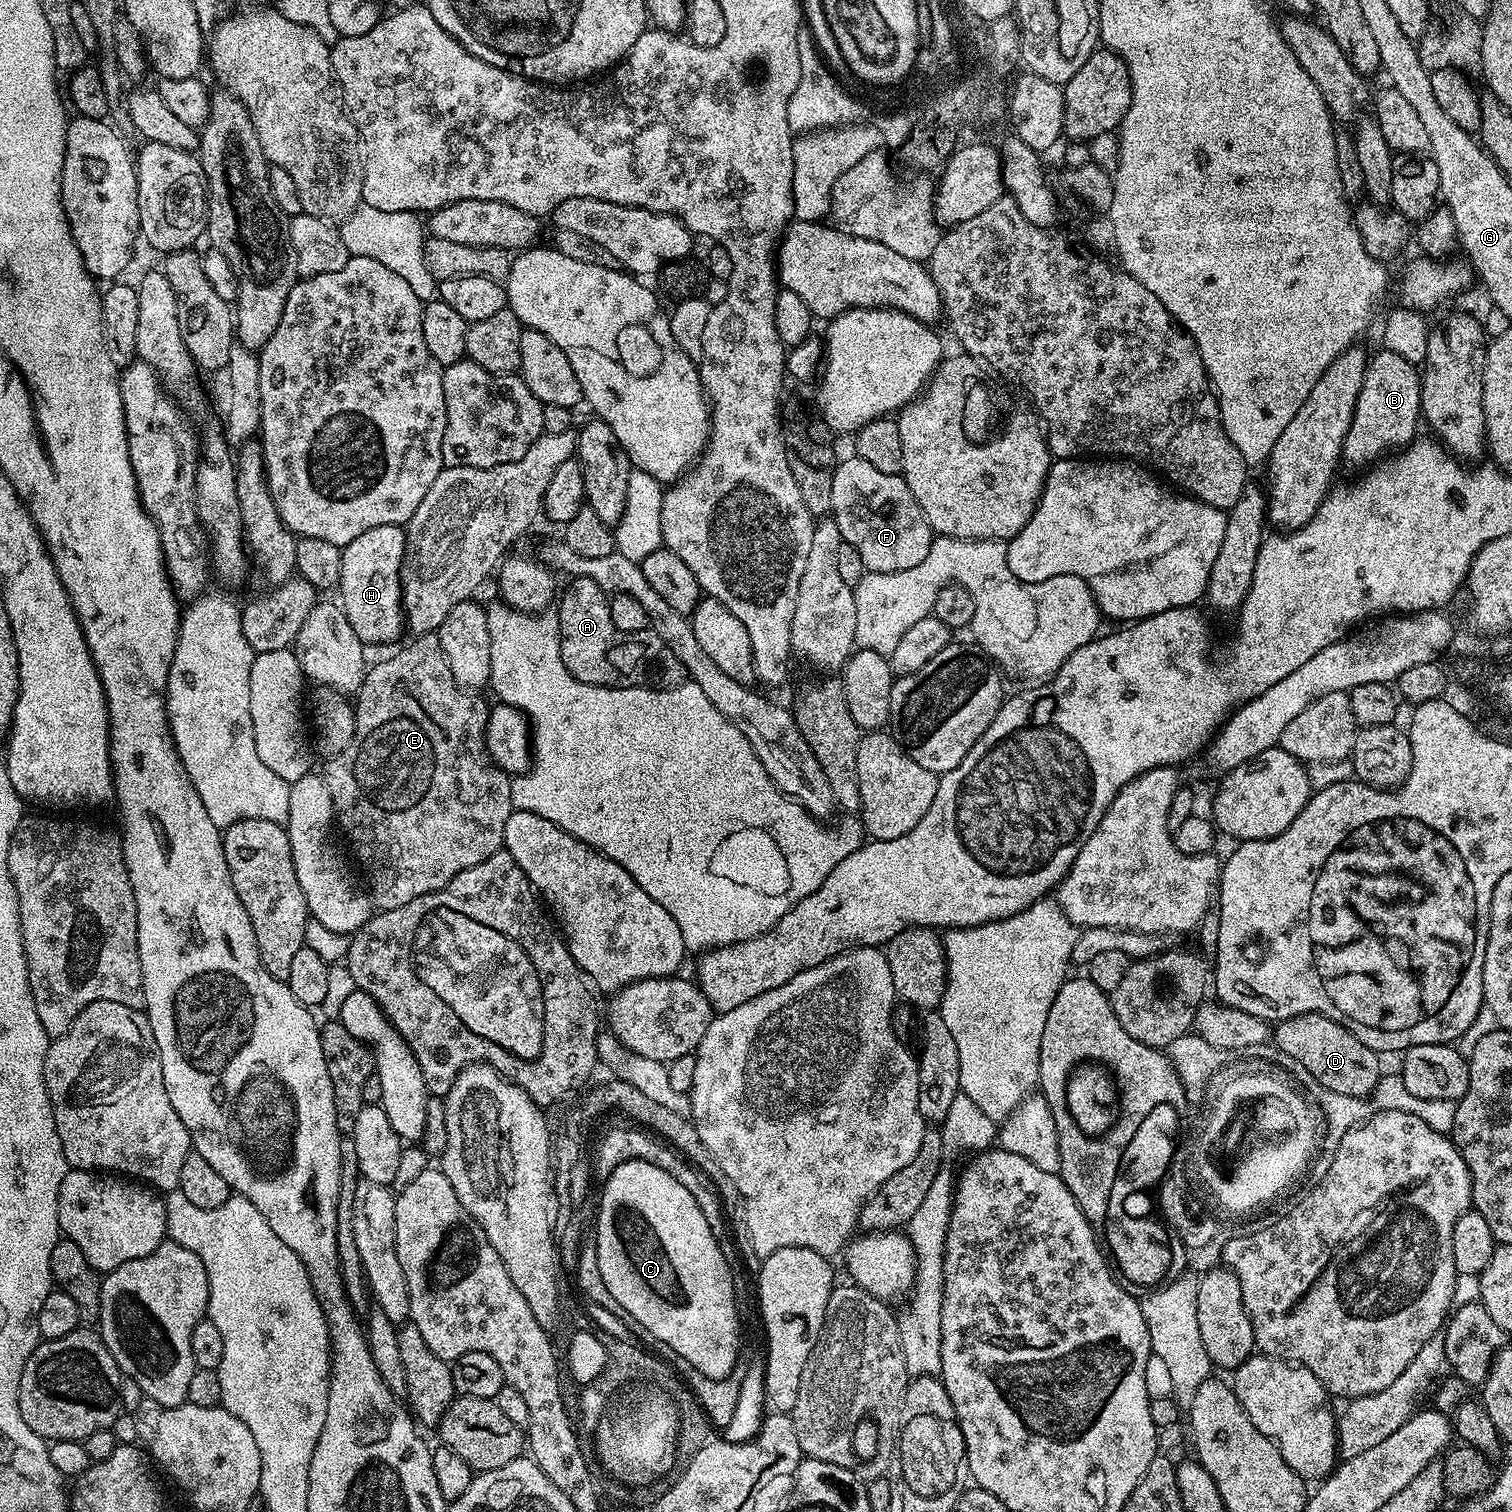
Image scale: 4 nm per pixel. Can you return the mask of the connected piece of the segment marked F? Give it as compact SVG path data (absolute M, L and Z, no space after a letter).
M859 458L841 459L833 474L834 502L830 513L840 531L840 539L862 554L870 572L910 570L926 558L934 533L919 508L903 475L882 474L870 462Z

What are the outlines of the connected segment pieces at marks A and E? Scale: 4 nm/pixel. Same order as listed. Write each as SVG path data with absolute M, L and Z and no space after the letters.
M577 576L567 583L568 589L559 593L560 609L555 609L554 615L560 623L562 662L578 682L603 688L672 688L685 683L682 662L674 658L670 646L666 646L656 632L627 632L614 626L608 605L609 593L601 590L598 582Z
M427 632L421 636L409 639L409 644L405 648L397 650L393 656L388 656L385 660L380 660L376 665L369 667L364 674L364 681L360 687L360 691L355 693L354 696L354 707L356 710L356 733L354 738L350 742L350 746L346 746L346 750L342 750L342 754L331 757L327 761L328 764L322 769L322 775L326 786L330 786L330 798L332 799L332 811L334 813L335 823L340 824L340 828L344 831L346 839L352 843L352 848L356 851L356 860L360 863L360 868L364 871L364 876L368 879L368 888L366 887L367 895L370 897L373 905L379 911L384 912L388 910L394 910L395 908L401 908L406 906L406 902L411 902L414 898L419 898L423 895L436 892L439 888L446 887L451 880L453 880L458 874L462 874L462 870L470 870L470 866L478 866L478 862L486 862L486 858L490 858L490 854L501 851L504 848L504 835L506 834L506 818L510 818L510 814L514 811L512 807L512 781L511 775L507 776L498 765L495 764L493 753L488 751L488 737L486 735L488 730L488 714L490 711L490 704L480 697L475 691L467 688L460 688L458 682L454 682L454 674L450 674L450 662L446 662L446 650L442 650L442 642L440 641L439 635L436 632Z

